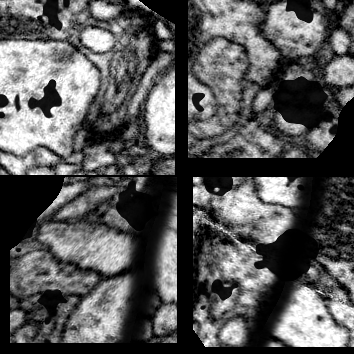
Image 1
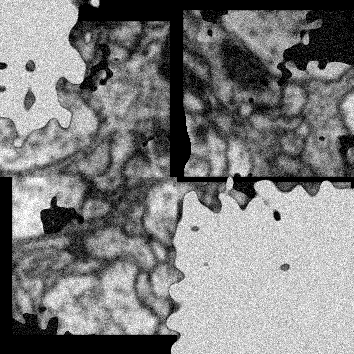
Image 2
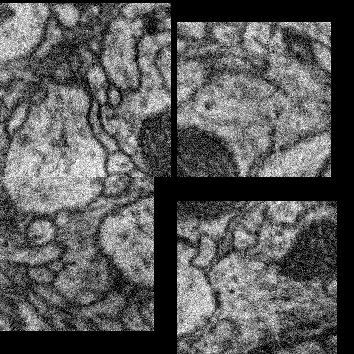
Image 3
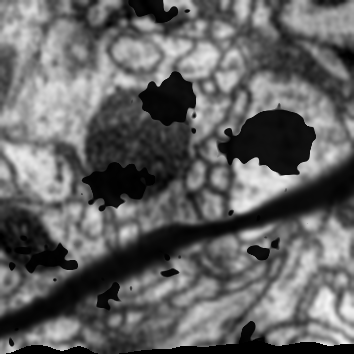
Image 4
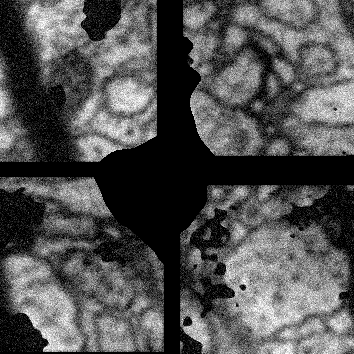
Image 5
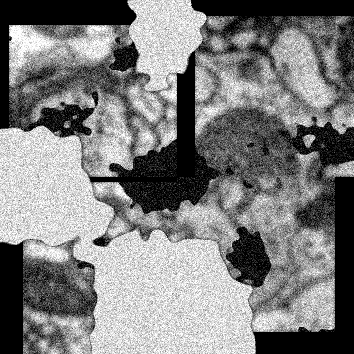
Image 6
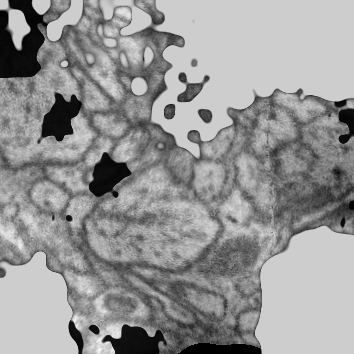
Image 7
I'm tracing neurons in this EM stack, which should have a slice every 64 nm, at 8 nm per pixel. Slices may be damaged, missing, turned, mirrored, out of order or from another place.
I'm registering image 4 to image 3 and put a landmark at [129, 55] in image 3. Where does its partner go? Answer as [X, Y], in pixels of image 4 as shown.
[195, 50]

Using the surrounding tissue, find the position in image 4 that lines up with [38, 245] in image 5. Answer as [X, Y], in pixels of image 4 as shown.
[193, 264]

